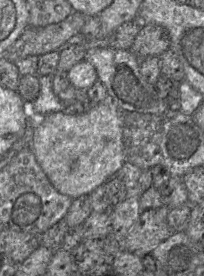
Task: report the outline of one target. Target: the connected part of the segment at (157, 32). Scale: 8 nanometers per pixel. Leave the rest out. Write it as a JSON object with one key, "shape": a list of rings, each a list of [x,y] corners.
{"shape":[[[142,24],[131,47],[139,59],[160,57],[168,49],[170,49],[168,32],[157,24]]]}

